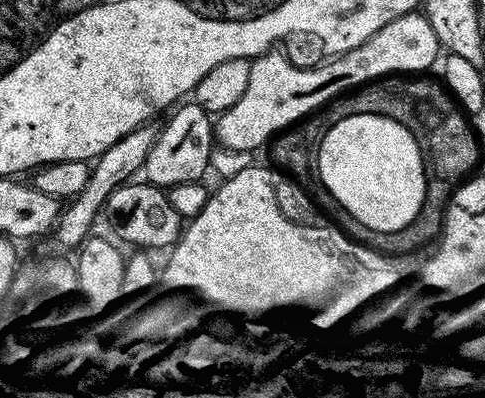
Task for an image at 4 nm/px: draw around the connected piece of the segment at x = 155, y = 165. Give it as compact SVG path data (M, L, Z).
M194 103L182 105L180 104L170 114L172 117L164 125L161 125L159 138L153 143L141 170L142 176L148 182L159 186L164 191L181 183L202 182L203 176L209 173L211 164L211 150L213 148L213 142L211 142L212 114L205 112L201 106Z

